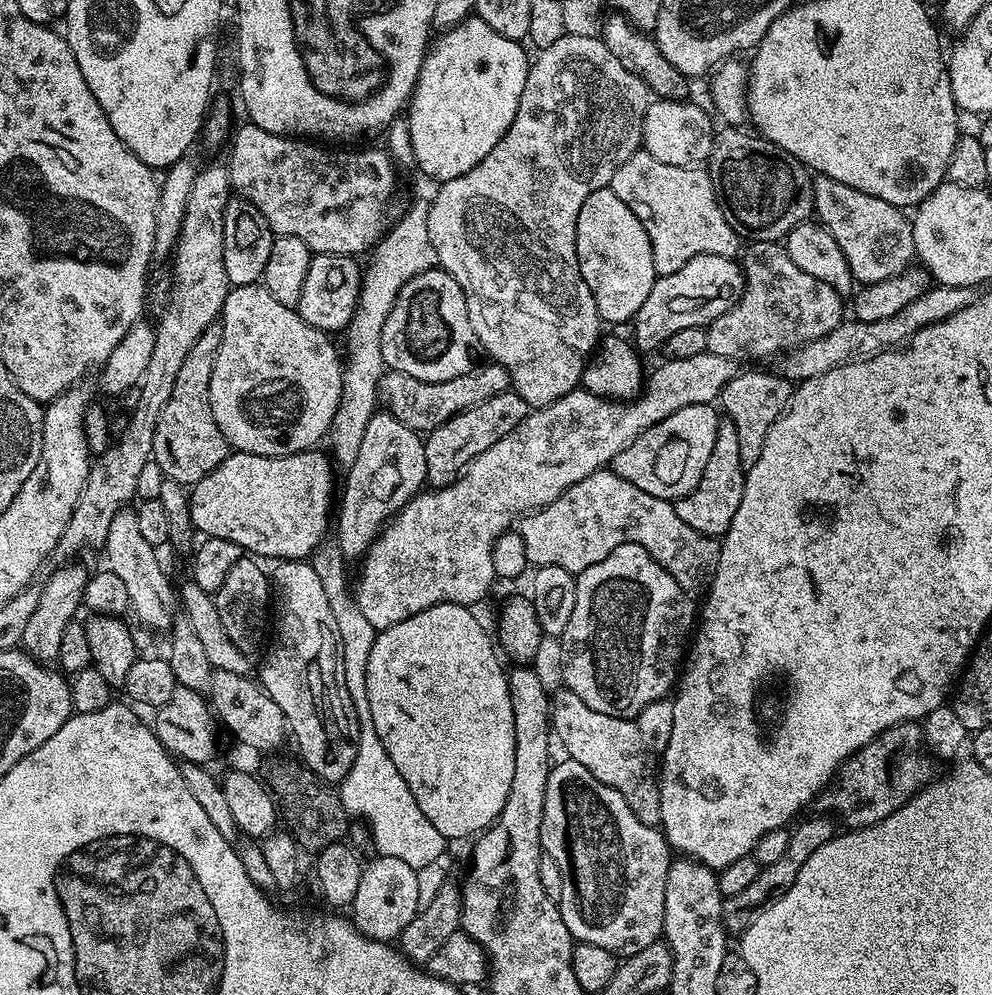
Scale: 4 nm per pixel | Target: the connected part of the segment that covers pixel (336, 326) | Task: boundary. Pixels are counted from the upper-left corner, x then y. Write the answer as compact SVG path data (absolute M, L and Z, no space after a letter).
M326 254L313 255L306 282L302 282L302 298L298 298L296 311L310 326L329 334L343 333L356 312L360 298L362 268L351 256Z

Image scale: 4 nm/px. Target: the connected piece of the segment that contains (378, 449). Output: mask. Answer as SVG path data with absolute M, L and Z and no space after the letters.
M387 410L375 411L366 425L358 458L343 478L344 493L338 496L334 528L340 531L338 543L345 561L356 562L368 551L384 525L425 487L428 475L421 433L394 418Z

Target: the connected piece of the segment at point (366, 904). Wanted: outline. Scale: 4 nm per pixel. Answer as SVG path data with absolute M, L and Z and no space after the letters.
M379 854L373 857L372 861L364 864L362 878L358 882L358 894L354 894L354 902L350 905L350 919L369 940L392 942L400 937L402 930L421 910L422 905L418 902L418 874L415 868L398 858Z

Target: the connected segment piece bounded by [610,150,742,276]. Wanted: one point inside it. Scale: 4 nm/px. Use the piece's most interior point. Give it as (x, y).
(678, 207)

